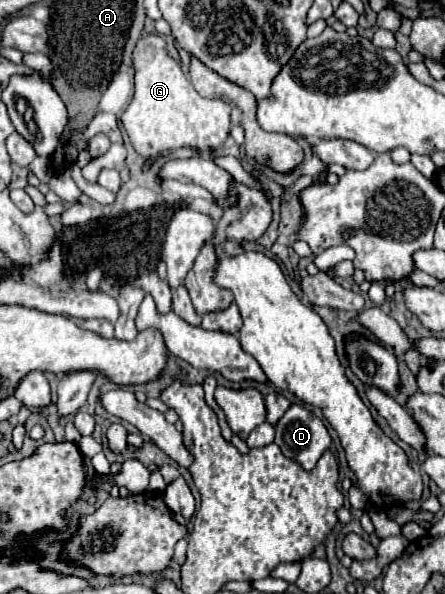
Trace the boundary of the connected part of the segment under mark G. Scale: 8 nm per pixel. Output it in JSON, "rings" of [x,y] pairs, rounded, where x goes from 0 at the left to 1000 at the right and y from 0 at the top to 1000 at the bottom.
{"rings":[[[321,57],[299,84],[303,162],[272,195],[272,209],[299,249],[326,263],[362,263],[371,253],[443,249],[492,253],[515,229],[519,182],[497,168],[461,168],[429,145],[420,125],[375,88],[375,71],[353,57]]]}

